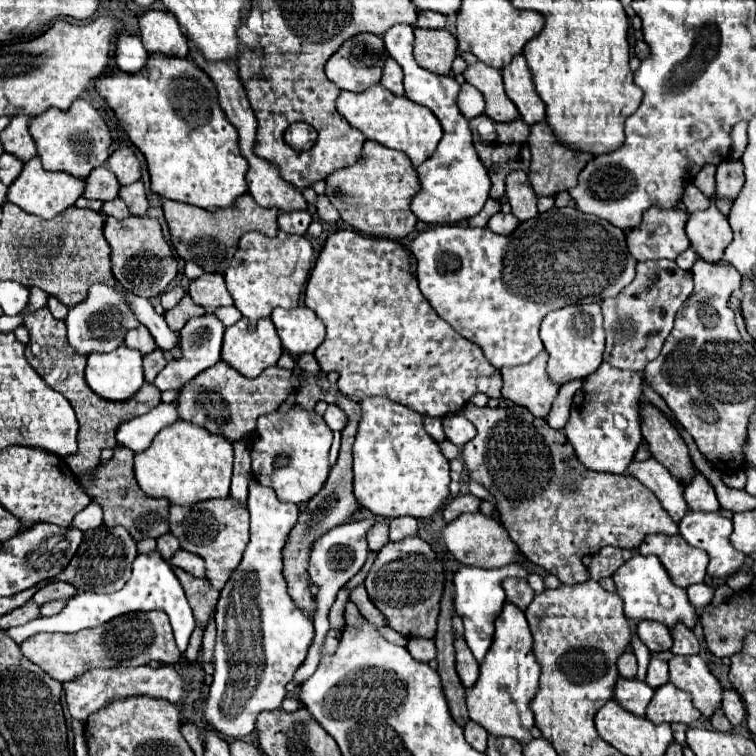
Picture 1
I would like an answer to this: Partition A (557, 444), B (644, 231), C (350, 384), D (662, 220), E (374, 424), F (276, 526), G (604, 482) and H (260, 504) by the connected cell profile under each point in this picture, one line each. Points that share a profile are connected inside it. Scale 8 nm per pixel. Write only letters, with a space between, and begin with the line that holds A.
A G
B D
C
E
F H

